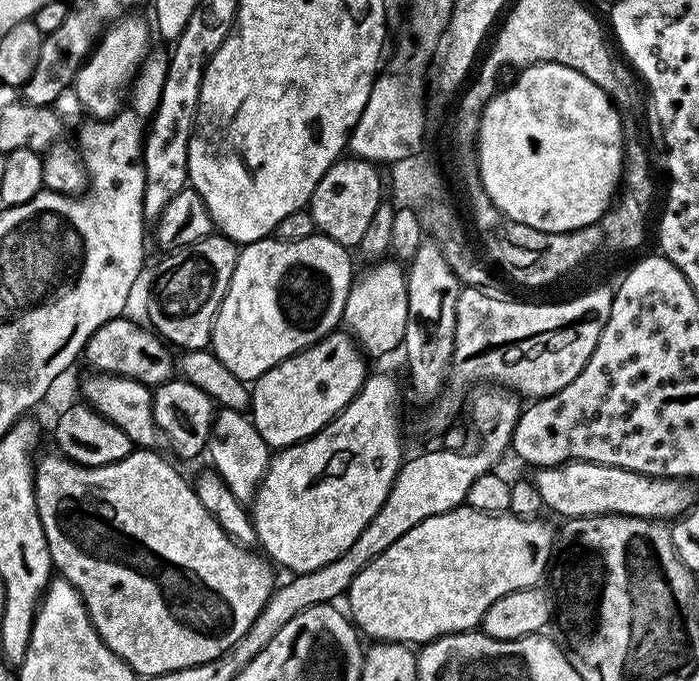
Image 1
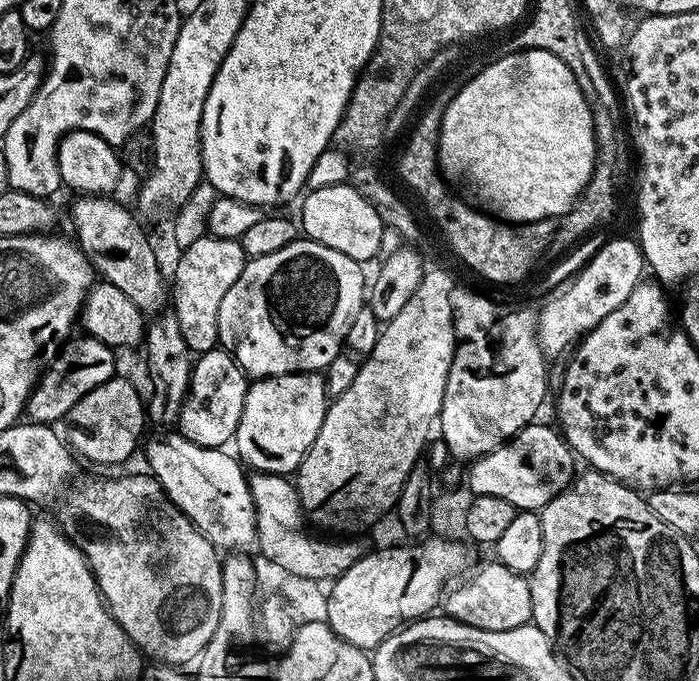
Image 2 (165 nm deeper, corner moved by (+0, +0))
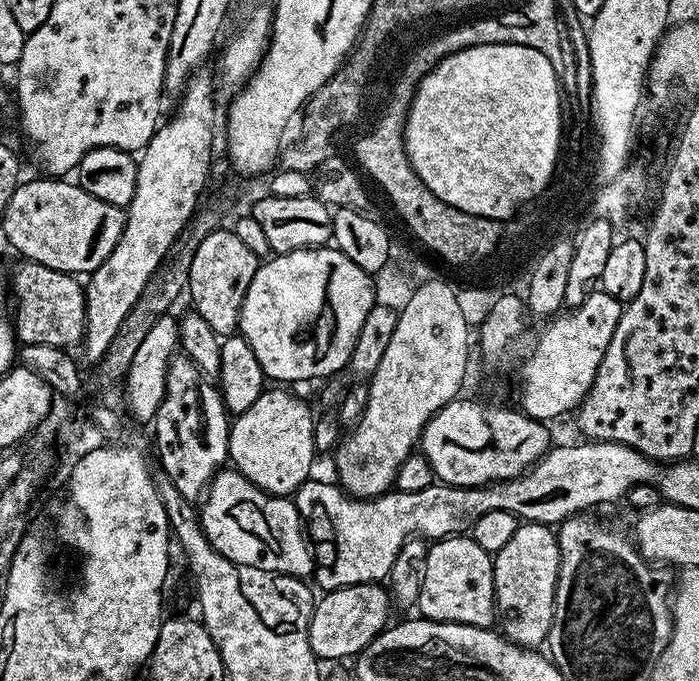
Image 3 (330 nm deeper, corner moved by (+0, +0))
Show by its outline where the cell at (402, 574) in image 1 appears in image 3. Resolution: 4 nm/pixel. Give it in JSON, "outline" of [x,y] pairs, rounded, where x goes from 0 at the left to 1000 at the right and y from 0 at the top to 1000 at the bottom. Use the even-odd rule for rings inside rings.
{"outline":[[[529,856],[502,858],[499,862],[474,865],[462,875],[465,877],[459,883],[456,880],[448,891],[445,919],[441,927],[445,954],[459,971],[486,969],[498,963],[501,966],[514,962],[515,956],[554,921],[552,905],[555,893],[558,894],[558,881],[554,868],[542,859]]]}

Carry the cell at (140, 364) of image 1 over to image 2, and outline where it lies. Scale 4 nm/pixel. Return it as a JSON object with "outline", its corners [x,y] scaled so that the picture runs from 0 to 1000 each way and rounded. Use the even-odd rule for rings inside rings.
{"outline":[[[120,490],[116,495],[116,499],[99,498],[97,504],[87,511],[86,521],[69,536],[52,568],[46,571],[37,605],[39,609],[46,609],[41,612],[47,618],[90,618],[106,596],[106,590],[112,590],[123,579],[129,579],[129,573],[134,573],[167,551],[166,518],[162,507],[146,502],[137,493]]]}

